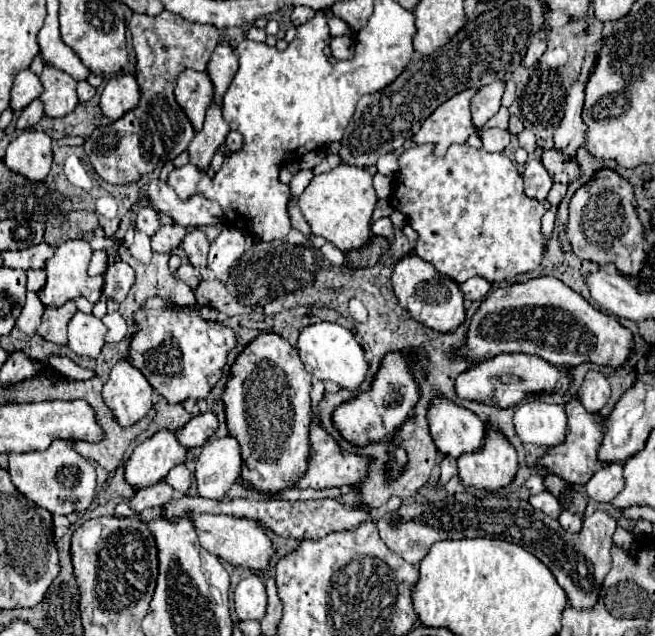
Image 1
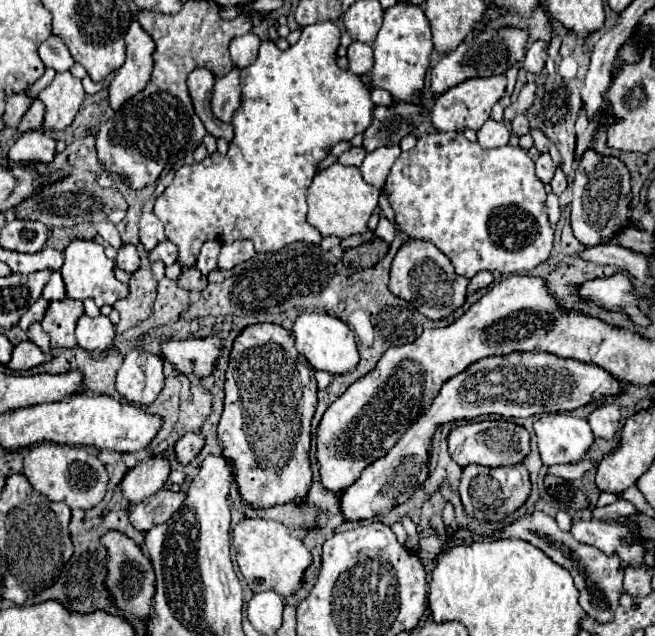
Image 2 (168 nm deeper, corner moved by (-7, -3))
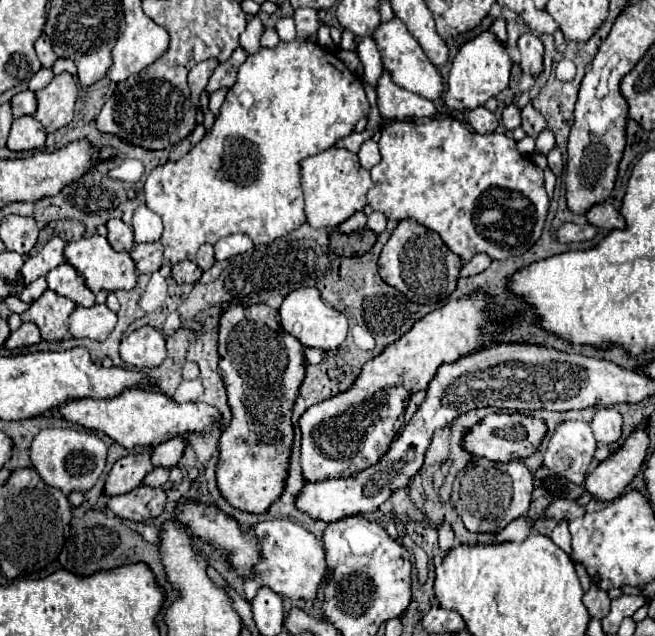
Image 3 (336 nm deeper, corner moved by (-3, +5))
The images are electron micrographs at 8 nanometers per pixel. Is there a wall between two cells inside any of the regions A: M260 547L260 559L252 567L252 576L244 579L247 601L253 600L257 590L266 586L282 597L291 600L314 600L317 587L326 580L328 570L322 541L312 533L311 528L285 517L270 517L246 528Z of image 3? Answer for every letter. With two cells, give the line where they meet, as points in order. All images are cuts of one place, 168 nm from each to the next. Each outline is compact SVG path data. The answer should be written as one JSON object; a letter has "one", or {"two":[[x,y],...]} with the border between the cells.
{"A":"one"}

